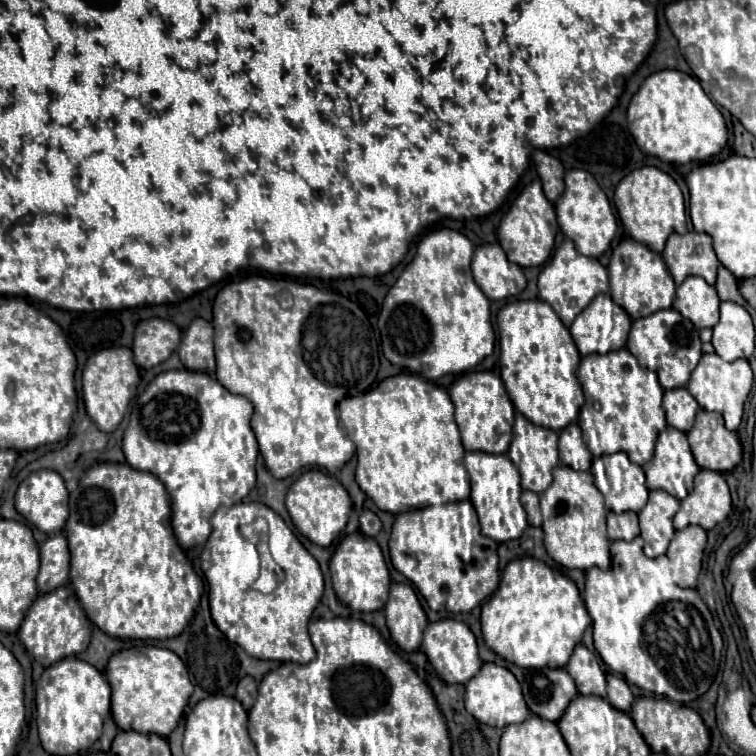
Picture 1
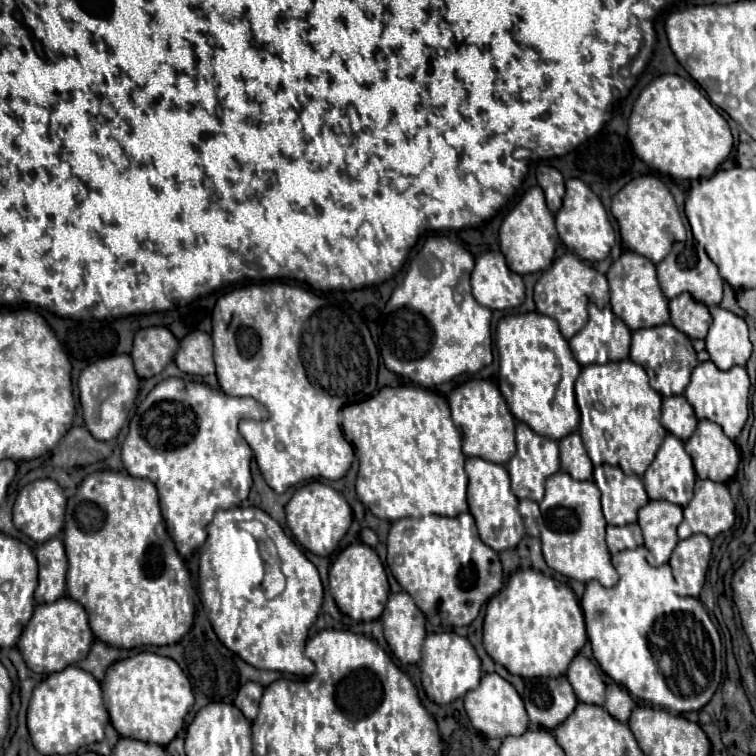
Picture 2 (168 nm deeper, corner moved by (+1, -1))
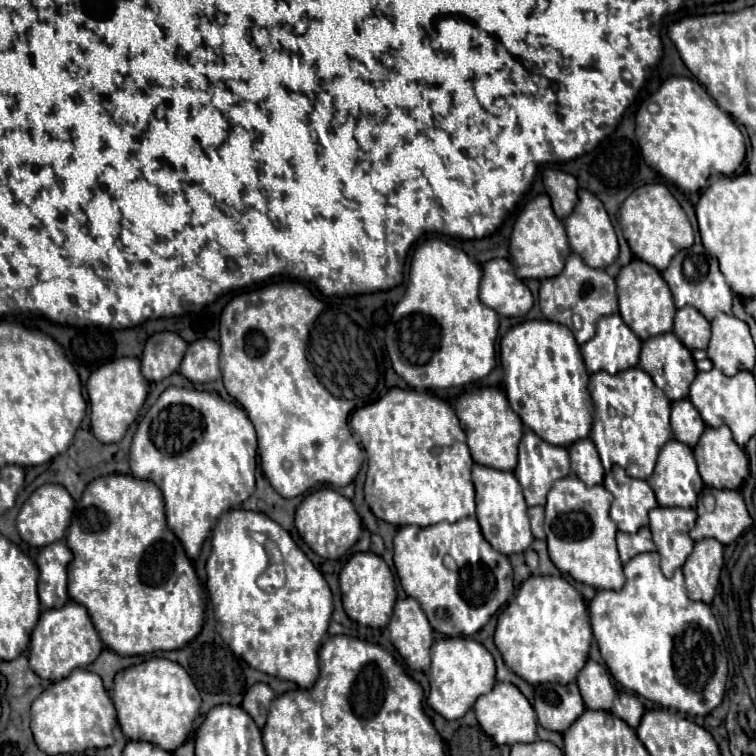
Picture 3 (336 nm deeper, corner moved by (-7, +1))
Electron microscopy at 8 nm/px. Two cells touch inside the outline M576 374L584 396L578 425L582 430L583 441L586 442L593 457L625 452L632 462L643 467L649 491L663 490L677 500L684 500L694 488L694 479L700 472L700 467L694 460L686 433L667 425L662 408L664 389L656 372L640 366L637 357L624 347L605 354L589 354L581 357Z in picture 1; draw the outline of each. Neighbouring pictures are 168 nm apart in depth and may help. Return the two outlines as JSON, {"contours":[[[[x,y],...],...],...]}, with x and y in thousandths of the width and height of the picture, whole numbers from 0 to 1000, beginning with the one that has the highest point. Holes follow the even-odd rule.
{"contours":[[[[825,459],[769,472],[762,495],[772,524],[765,562],[784,604],[827,598],[845,616],[861,610],[869,579],[884,565],[876,540],[878,515],[868,492],[847,484],[843,472]]],[[[884,563],[874,570],[866,589],[866,602],[864,607],[849,616],[854,634],[856,647],[877,648],[896,659],[905,661],[918,646],[918,634],[926,624],[926,618],[918,608],[917,599],[907,577],[907,573]]]]}

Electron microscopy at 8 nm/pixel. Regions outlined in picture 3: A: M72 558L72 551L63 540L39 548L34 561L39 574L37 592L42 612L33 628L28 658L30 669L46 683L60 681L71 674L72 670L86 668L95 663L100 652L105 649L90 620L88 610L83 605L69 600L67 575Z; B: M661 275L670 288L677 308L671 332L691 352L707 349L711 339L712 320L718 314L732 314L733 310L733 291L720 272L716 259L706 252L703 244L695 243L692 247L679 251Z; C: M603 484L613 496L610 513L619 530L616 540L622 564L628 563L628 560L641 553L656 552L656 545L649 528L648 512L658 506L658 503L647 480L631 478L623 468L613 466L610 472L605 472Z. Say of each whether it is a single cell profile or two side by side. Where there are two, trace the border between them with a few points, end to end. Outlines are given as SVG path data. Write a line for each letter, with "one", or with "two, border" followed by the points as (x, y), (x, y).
A: two, border (69, 600), (62, 606), (48, 607), (42, 610)
B: two, border (677, 309), (687, 305), (693, 306), (710, 322)
C: two, border (648, 526), (642, 526), (637, 531), (619, 531)

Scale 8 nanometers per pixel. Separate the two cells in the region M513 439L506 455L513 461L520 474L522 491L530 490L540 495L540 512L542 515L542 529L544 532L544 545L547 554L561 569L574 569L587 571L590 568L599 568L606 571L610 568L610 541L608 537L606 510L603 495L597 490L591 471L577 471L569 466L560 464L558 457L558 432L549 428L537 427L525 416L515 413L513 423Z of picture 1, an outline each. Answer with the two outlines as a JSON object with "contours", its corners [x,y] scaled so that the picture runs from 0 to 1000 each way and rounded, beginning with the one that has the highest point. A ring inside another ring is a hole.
{"contours":[[[[681,546],[679,560],[679,581],[669,602],[679,610],[688,627],[688,640],[690,649],[701,648],[710,655],[721,651],[731,636],[730,624],[735,616],[741,615],[738,604],[738,571],[726,566],[710,565],[694,550]]],[[[741,614],[731,620],[730,632],[726,646],[722,646],[721,651],[714,655],[717,700],[724,733],[747,755],[754,751],[774,757],[780,751],[802,755],[808,746],[807,716],[802,697],[804,675],[802,675],[798,655],[786,640],[782,623],[763,623]]]]}

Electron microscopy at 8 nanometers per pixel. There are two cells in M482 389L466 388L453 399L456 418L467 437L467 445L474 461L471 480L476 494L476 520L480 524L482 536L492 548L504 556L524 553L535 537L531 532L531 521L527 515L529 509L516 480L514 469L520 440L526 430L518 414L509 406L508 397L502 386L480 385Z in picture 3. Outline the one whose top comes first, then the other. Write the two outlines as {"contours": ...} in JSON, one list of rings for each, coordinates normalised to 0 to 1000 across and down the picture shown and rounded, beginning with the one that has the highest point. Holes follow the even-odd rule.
{"contours":[[[[635,509],[638,515],[616,513],[599,528],[603,553],[618,578],[618,589],[627,614],[651,618],[661,623],[679,624],[684,615],[688,582],[696,569],[685,548],[673,537],[672,525],[664,511],[648,512]]],[[[626,614],[623,635],[630,647],[630,688],[640,713],[667,735],[697,729],[708,710],[704,709],[702,689],[697,681],[700,671],[680,624]]]]}

